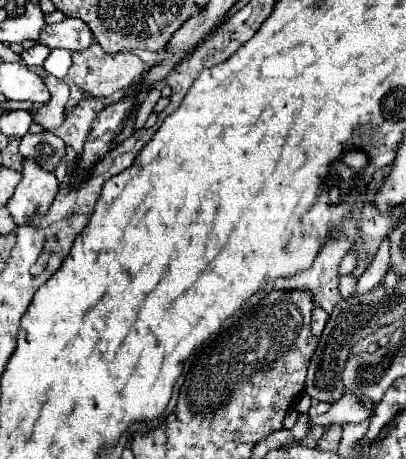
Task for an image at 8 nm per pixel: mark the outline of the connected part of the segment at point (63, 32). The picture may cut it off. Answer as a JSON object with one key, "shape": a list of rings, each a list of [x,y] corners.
{"shape":[[[66,17],[60,23],[46,25],[42,29],[42,41],[38,41],[50,49],[68,49],[78,51],[86,49],[92,43],[92,33],[86,29],[86,25],[74,17]]]}

